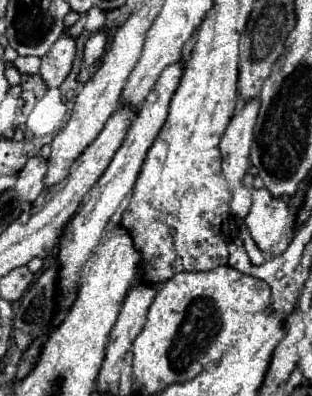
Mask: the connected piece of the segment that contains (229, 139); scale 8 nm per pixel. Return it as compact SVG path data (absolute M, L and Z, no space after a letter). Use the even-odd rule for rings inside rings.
M248 99L232 117L226 131L220 137L220 151L222 151L222 171L224 179L232 189L242 185L242 177L250 165L248 153L254 141L254 125L258 117L260 103L258 99Z

